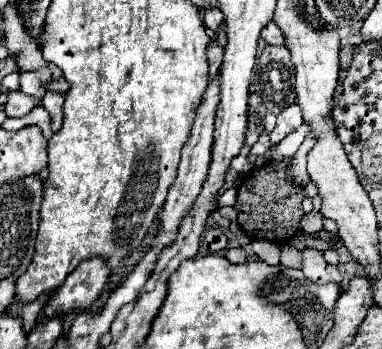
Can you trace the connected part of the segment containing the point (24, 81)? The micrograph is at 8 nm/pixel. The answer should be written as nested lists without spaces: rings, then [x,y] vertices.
[[[39,69],[39,71],[33,71],[33,73],[21,73],[21,93],[29,95],[29,97],[35,97],[35,99],[43,99],[45,95],[45,89],[41,89],[41,85],[47,85],[51,81],[51,73],[47,69]]]

